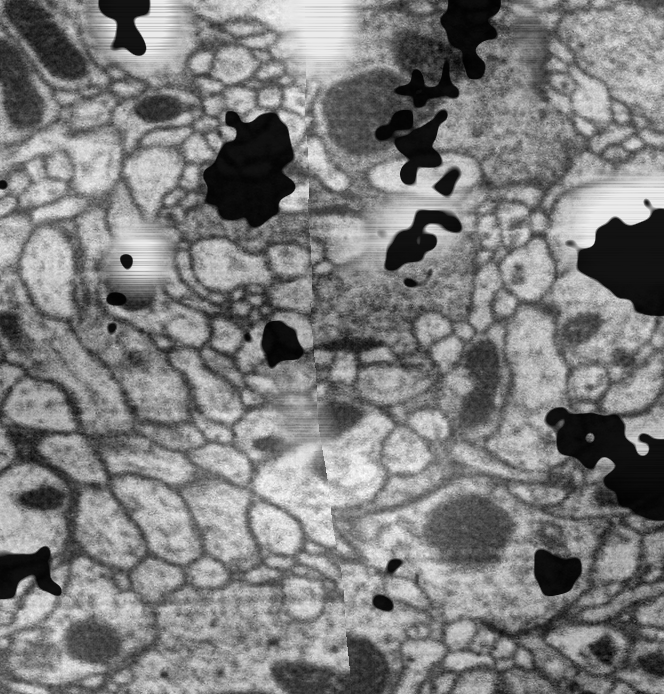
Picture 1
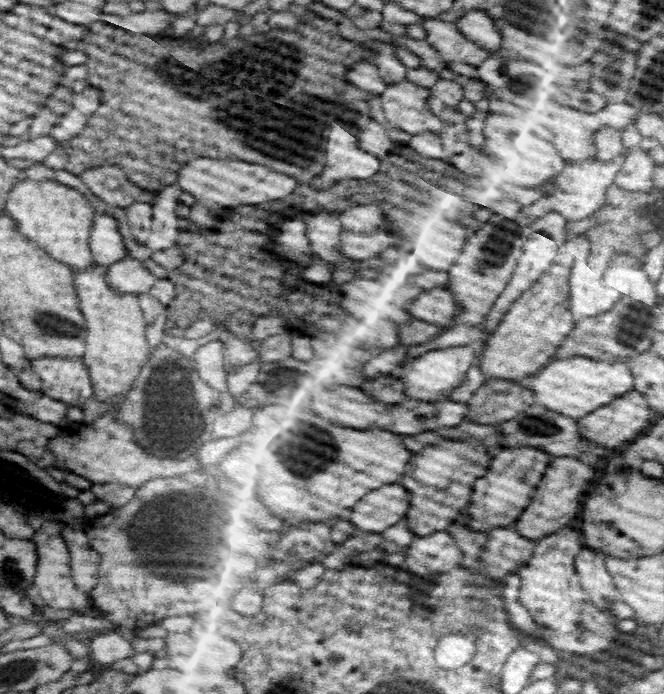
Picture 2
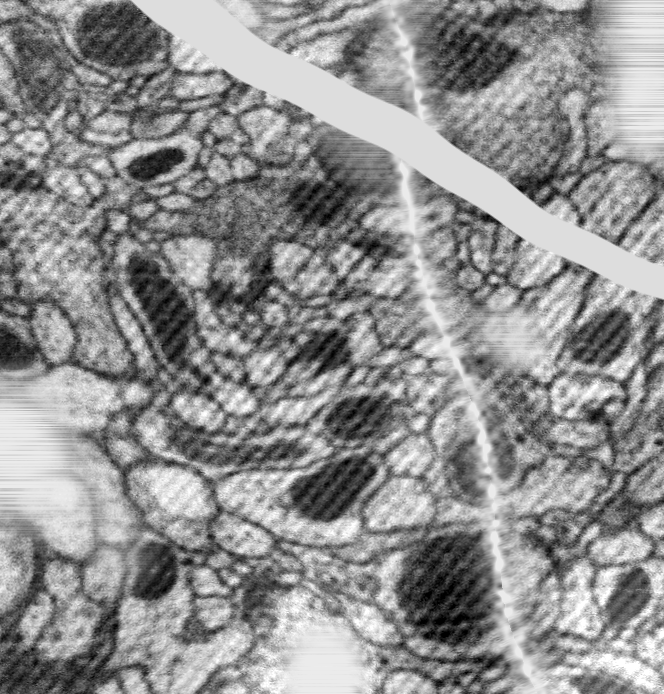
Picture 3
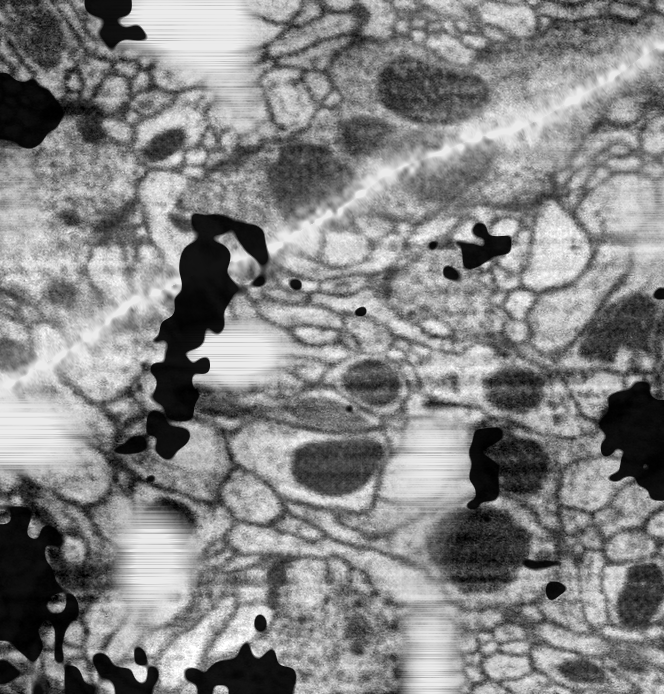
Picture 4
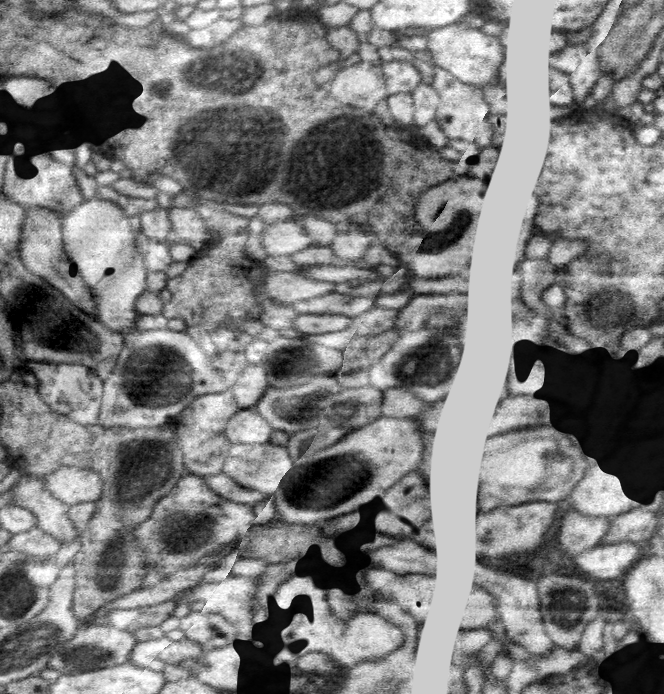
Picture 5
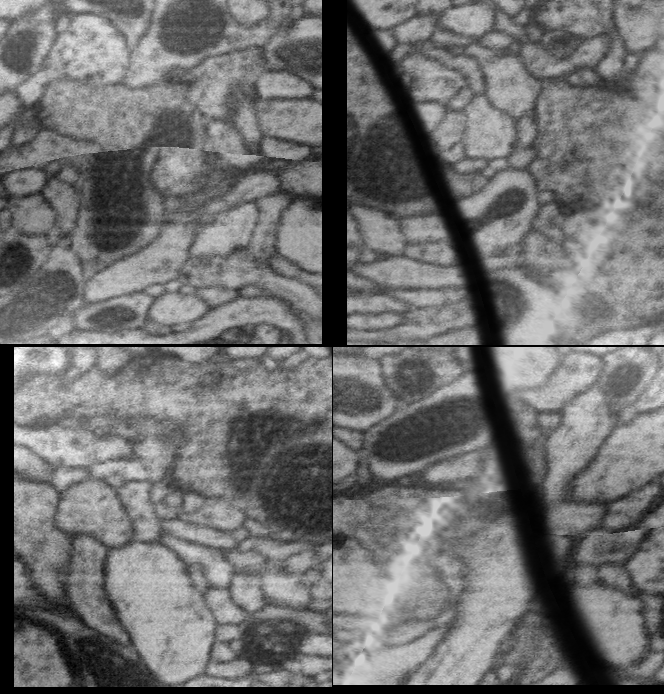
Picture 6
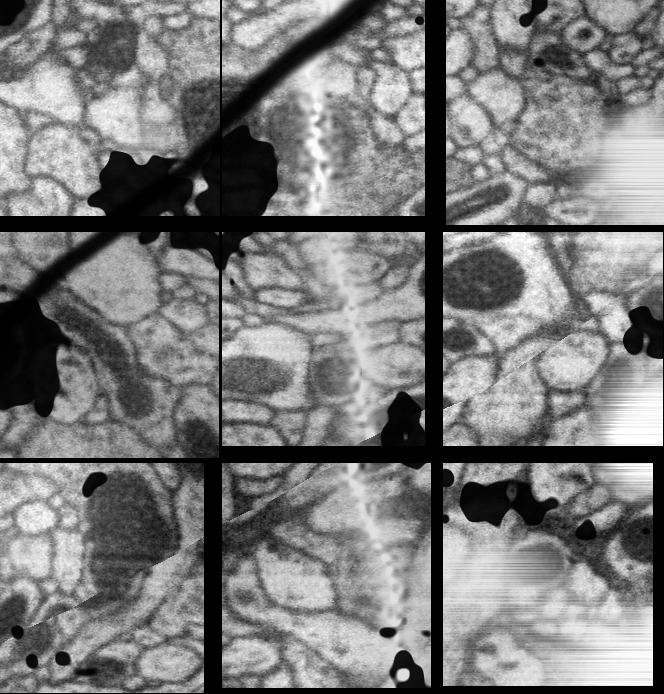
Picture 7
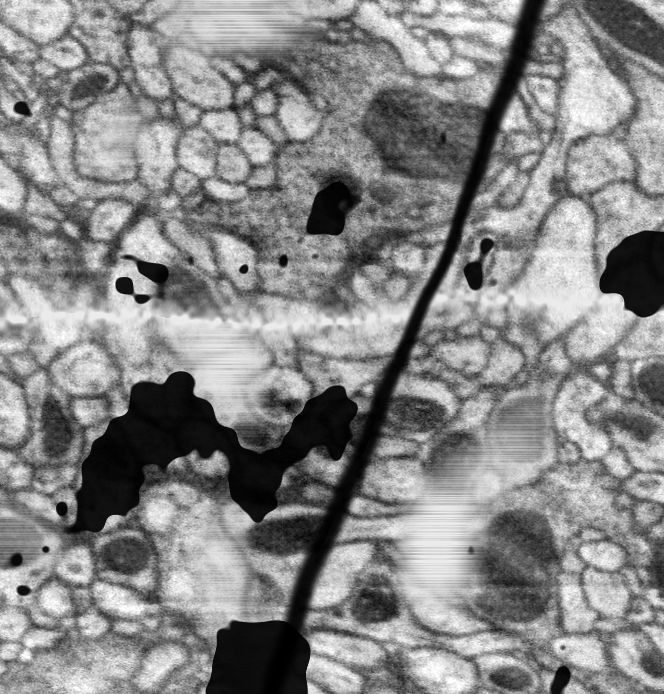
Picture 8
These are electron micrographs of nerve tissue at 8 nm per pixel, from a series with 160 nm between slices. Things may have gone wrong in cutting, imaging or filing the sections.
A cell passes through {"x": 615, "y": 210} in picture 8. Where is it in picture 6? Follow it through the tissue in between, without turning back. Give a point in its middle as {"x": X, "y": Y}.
{"x": 86, "y": 566}

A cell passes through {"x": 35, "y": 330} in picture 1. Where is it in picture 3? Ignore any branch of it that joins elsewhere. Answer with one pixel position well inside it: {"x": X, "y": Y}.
{"x": 13, "y": 350}

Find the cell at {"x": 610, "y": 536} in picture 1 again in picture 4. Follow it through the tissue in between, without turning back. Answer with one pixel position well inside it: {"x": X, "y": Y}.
{"x": 592, "y": 563}

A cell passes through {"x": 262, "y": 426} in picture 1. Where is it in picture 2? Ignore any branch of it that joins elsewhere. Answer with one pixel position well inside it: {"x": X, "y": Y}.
{"x": 385, "y": 390}

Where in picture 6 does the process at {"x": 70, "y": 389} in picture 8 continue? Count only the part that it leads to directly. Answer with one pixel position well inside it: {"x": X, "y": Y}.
{"x": 577, "y": 372}

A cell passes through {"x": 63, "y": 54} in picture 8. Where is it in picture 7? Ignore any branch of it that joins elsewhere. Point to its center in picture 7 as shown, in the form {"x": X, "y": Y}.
{"x": 583, "y": 36}

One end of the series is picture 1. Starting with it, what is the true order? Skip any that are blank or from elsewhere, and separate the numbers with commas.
1, 2, 3, 4, 5, 6, 7, 8

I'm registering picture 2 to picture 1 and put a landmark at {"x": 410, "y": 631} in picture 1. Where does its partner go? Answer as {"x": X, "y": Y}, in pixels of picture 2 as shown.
{"x": 232, "y": 650}

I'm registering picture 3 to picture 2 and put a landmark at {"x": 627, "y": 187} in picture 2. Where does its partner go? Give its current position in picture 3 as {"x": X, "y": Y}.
{"x": 38, "y": 195}

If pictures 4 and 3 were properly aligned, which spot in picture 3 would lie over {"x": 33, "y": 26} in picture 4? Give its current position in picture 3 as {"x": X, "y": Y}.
{"x": 28, "y": 57}

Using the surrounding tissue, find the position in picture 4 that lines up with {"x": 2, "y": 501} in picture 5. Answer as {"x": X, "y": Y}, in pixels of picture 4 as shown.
{"x": 663, "y": 514}

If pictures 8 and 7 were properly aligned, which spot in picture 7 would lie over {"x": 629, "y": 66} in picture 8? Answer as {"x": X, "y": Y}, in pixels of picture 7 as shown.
{"x": 16, "y": 50}

